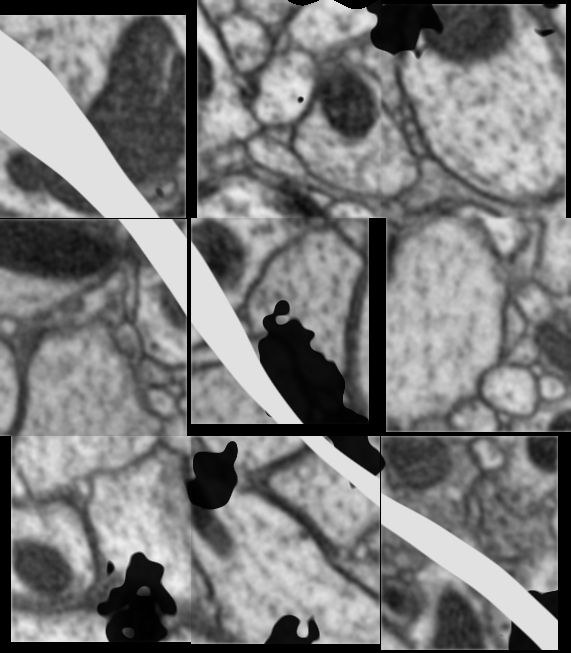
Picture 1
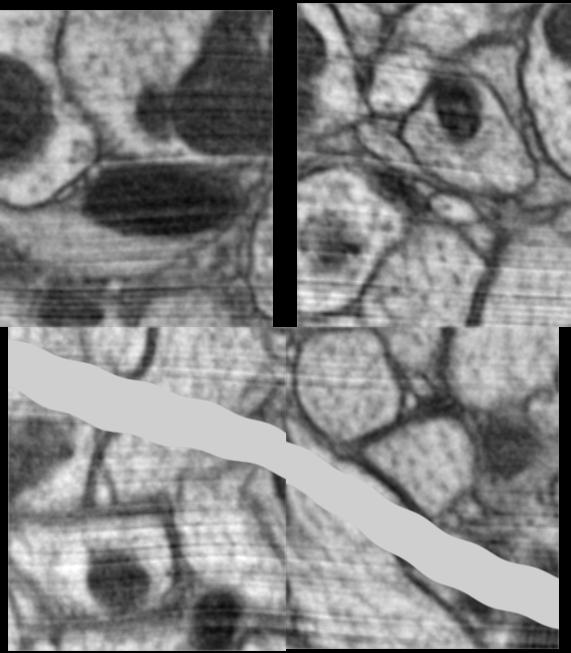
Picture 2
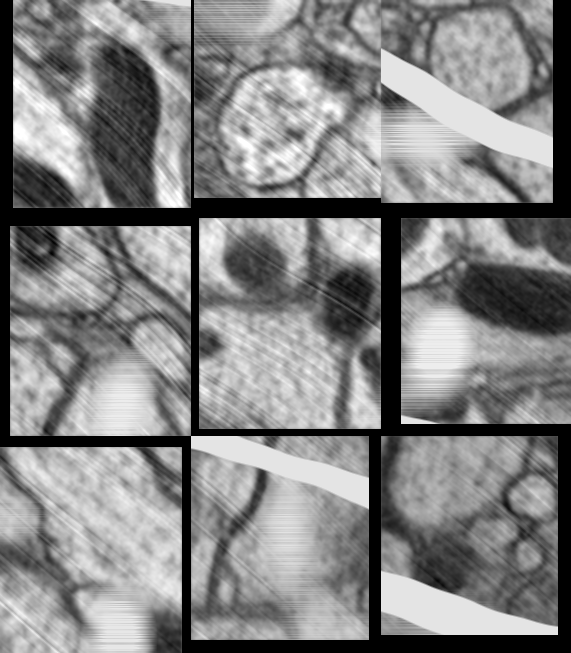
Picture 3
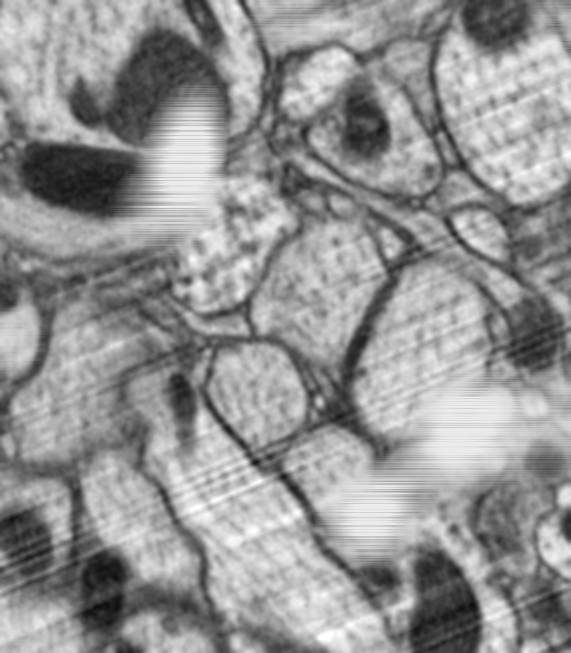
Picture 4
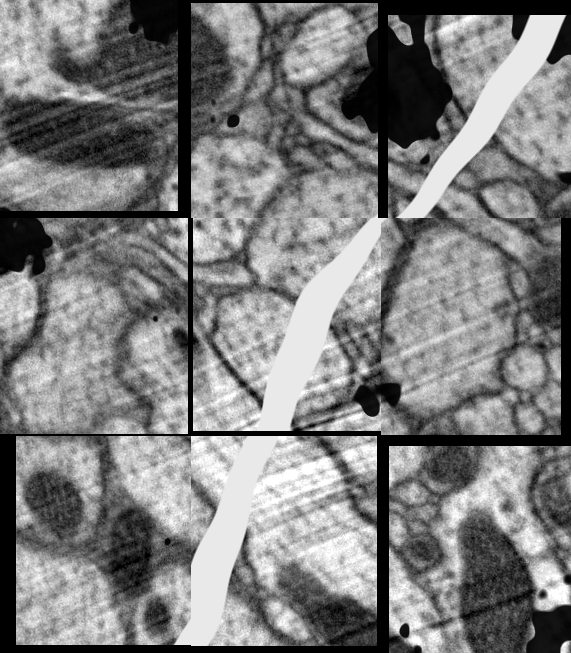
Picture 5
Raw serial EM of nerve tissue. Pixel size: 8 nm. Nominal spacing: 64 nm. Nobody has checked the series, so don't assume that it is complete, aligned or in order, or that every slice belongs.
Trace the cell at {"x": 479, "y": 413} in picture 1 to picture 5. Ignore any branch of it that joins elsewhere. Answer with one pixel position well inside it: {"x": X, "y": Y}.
{"x": 511, "y": 614}

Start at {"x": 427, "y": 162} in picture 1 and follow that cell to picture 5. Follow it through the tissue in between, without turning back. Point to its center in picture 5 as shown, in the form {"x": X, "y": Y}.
{"x": 492, "y": 164}

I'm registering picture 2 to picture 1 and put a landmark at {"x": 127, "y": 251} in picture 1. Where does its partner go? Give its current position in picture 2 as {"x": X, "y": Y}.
{"x": 245, "y": 204}

